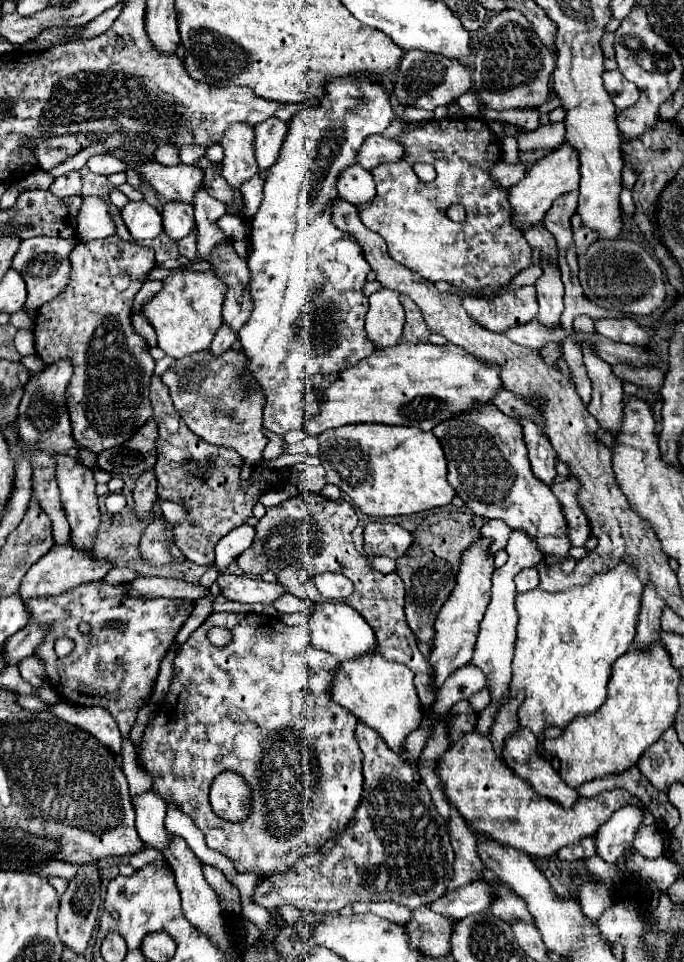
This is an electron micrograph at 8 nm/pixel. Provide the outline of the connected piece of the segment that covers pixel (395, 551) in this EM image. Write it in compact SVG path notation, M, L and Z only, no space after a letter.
M369 522L365 526L365 552L367 556L401 558L413 544L413 534L391 522Z

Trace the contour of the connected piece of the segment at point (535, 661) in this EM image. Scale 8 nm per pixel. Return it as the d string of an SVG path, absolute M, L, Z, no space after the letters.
M619 564L617 568L597 574L589 586L575 586L565 592L545 592L531 590L517 596L517 642L515 642L515 658L513 658L513 680L511 694L525 694L525 700L519 706L519 726L529 728L535 736L541 736L547 728L559 726L565 728L571 720L581 714L597 712L597 708L605 702L605 686L611 674L611 664L623 656L635 636L639 606L641 606L643 586L635 574L635 570L627 564Z

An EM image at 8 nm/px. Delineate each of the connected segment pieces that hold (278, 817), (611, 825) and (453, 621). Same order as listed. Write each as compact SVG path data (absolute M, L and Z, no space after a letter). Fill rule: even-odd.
M215 612L209 614L205 618L205 622L189 636L189 640L185 644L179 646L175 662L173 662L173 680L171 686L163 698L163 702L157 706L157 714L149 720L145 734L141 738L141 748L137 752L137 762L139 766L149 772L153 776L153 786L151 792L159 794L167 806L175 804L181 808L183 814L187 814L195 826L203 832L205 842L211 850L221 852L223 856L227 856L229 860L233 860L235 870L239 874L255 874L255 876L273 876L277 872L287 872L289 868L293 868L293 864L297 864L299 856L309 856L315 850L319 850L333 834L343 832L347 828L347 824L353 820L357 804L361 802L361 792L363 792L363 772L361 772L361 748L357 748L357 740L355 740L355 726L357 726L357 718L349 712L345 714L341 710L339 704L335 704L329 696L329 684L331 684L331 670L337 666L337 660L321 650L315 650L311 640L309 640L309 632L307 626L285 626L277 616L263 616L263 614L231 614L231 612ZM221 626L227 628L231 632L231 642L225 646L213 646L207 638L209 630ZM309 764L315 770L315 778L309 782ZM225 770L233 770L237 774L243 774L245 782L253 788L253 800L249 806L249 820L241 820L241 824L229 824L227 820L221 820L213 808L209 808L209 786L205 784L213 784L213 778Z
M625 804L625 808L617 810L599 830L597 830L597 854L609 862L615 864L617 858L631 848L635 834L641 826L641 820L645 818L645 808L637 808L637 804Z
M479 538L473 542L469 552L463 554L461 558L461 568L457 574L457 584L447 598L447 602L441 606L441 612L437 614L435 620L435 638L431 642L431 654L427 656L429 664L433 664L433 684L441 688L441 682L447 680L455 668L461 668L471 662L477 632L479 632L479 622L487 610L487 604L491 600L491 574L493 574L493 558L485 552L489 542L485 538Z

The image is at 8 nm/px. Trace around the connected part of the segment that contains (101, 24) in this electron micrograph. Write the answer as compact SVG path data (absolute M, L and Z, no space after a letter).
M123 2L117 4L117 6L111 8L111 10L103 12L101 16L97 16L93 22L89 22L89 28L87 28L87 32L83 34L83 38L91 38L91 36L99 36L99 34L103 34L103 32L117 20L117 16L121 14L121 10L123 10Z

